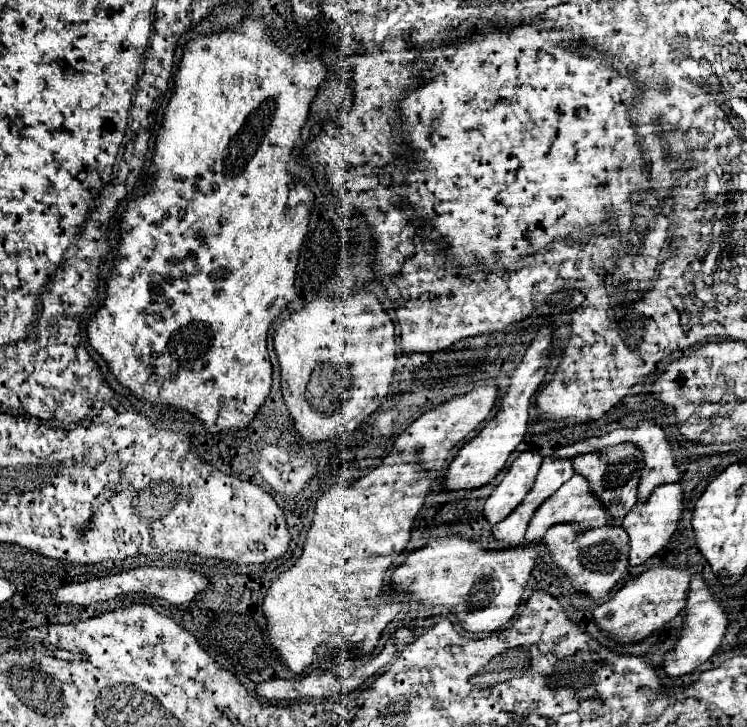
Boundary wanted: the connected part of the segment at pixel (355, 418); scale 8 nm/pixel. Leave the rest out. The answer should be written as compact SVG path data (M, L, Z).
M353 290L343 298L317 298L301 310L289 314L273 334L275 354L281 366L283 398L295 422L295 430L305 442L331 440L335 436L349 436L365 416L373 414L387 396L393 380L397 354L395 354L395 324L383 310L375 292Z

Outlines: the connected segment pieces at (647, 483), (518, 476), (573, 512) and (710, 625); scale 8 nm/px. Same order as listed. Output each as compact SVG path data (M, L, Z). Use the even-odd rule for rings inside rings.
M643 420L639 422L635 428L619 428L619 430L613 430L605 436L599 436L599 438L587 438L587 440L579 440L575 444L567 444L567 446L561 446L559 450L555 450L555 456L559 458L573 458L575 454L585 454L585 452L591 452L591 450L601 450L603 446L615 446L619 442L635 442L641 450L643 450L643 456L645 456L645 470L643 470L643 478L639 480L639 500L647 498L647 494L651 494L651 490L663 482L679 482L681 480L681 470L679 470L679 464L675 460L675 452L673 452L673 444L667 440L665 436L665 430L655 424L653 420Z
M535 450L521 452L519 458L509 466L509 472L505 474L503 482L491 492L491 496L485 502L485 518L493 524L503 520L509 512L513 512L519 502L523 502L525 494L531 490L535 476L539 472L543 456Z
M575 474L551 498L547 498L547 502L543 502L539 506L539 510L535 510L535 514L527 526L525 542L539 542L545 536L545 530L559 522L571 522L571 524L575 524L577 530L587 530L591 526L605 526L607 522L611 524L611 522L615 522L615 518L607 510L607 506L603 506L603 502L599 502L599 498L595 498L595 494L591 494L587 478L583 478L581 474Z
M693 574L691 580L691 594L687 598L687 610L685 610L685 624L683 624L683 632L679 636L679 642L675 644L675 648L665 656L663 660L663 668L669 676L681 676L687 672L693 672L701 662L705 662L707 658L711 658L711 654L717 650L717 646L721 644L721 640L725 638L729 626L729 614L727 610L721 606L721 602L717 602L711 594L711 588L707 586L707 582L703 580L703 574Z

